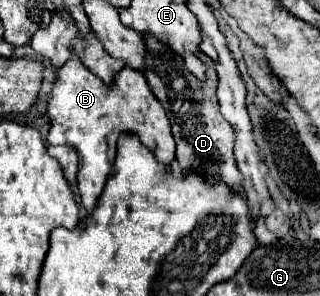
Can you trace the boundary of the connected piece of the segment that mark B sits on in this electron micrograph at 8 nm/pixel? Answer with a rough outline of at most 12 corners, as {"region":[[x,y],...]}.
{"region":[[72,57],[48,99],[48,145],[78,151],[86,211],[122,133],[176,165],[166,111],[128,65],[106,87]]}

